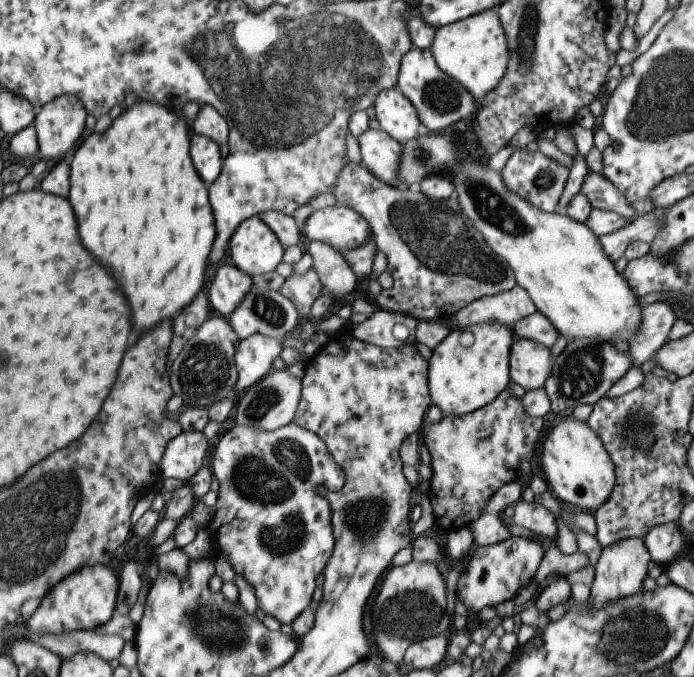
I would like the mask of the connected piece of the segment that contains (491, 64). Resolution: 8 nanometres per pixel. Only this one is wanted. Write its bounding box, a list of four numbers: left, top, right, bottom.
[430,9,508,103]

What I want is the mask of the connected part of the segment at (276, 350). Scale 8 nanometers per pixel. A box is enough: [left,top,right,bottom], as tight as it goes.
[234,334,284,393]

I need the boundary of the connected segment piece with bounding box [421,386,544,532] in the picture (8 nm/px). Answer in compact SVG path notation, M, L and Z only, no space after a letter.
M510 386L496 400L466 416L443 416L440 422L425 422L422 442L431 456L431 488L427 496L432 505L435 525L447 532L472 524L492 496L508 481L521 478L522 459L530 461L534 442L542 432L542 418L526 414L522 398L514 396Z

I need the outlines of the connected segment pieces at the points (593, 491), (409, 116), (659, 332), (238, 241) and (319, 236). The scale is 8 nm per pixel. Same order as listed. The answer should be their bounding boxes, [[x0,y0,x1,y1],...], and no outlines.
[[542,415,616,510],[374,88,429,144],[629,301,677,368],[227,216,285,279],[301,204,373,251]]

